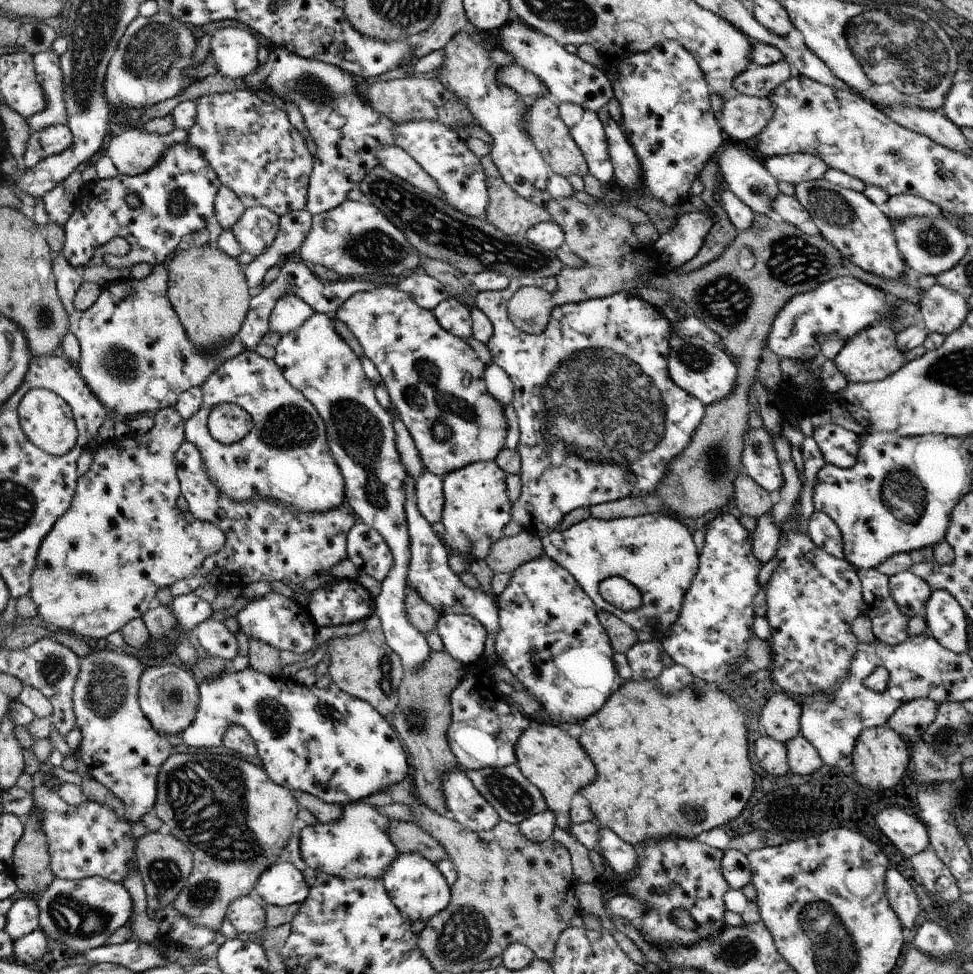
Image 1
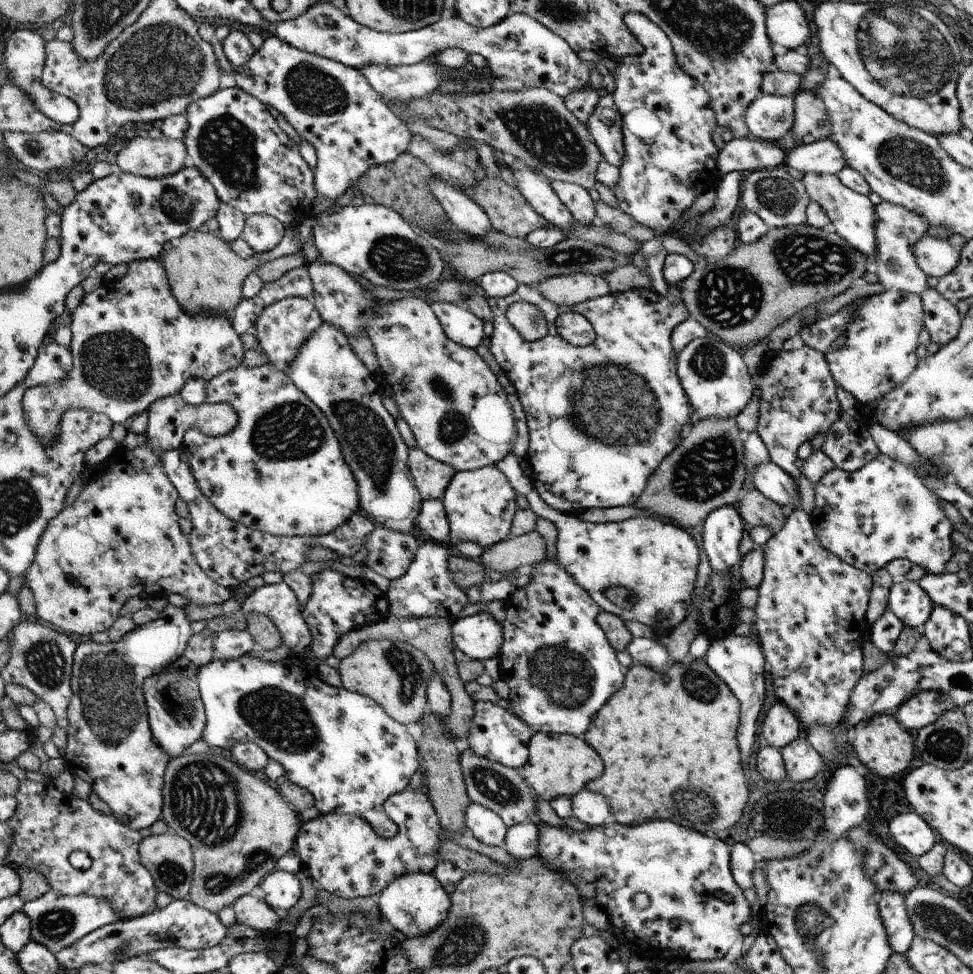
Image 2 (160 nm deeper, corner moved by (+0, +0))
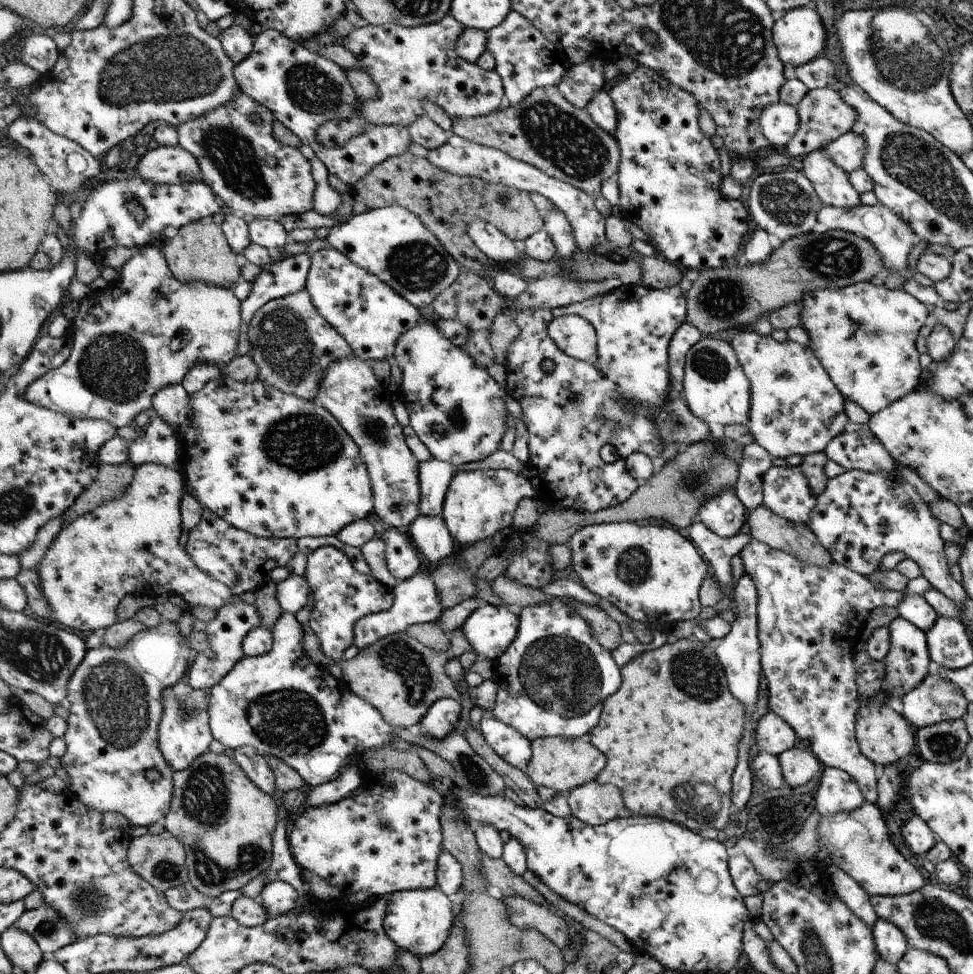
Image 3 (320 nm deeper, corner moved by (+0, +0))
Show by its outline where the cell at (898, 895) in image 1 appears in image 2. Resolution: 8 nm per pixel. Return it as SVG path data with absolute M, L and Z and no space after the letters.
M882 891L877 903L892 950L901 955L910 948L915 937L913 924L905 909L904 897L905 895L894 891Z

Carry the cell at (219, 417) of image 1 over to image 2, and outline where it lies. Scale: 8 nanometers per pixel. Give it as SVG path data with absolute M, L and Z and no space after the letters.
M178 393L167 396L164 399L158 399L157 402L148 407L147 412L149 418L146 432L147 443L137 449L118 448L109 459L106 459L102 463L100 470L104 470L104 472L95 481L84 486L72 506L67 507L65 511L62 511L61 515L58 515L50 523L50 526L42 537L41 546L38 547L37 559L34 561L33 566L30 567L28 576L26 576L26 584L30 585L35 592L39 608L38 618L42 618L42 620L58 626L62 632L66 632L68 635L82 636L84 634L84 636L91 636L95 632L108 631L116 623L116 620L122 617L122 610L126 607L128 600L135 596L151 598L152 596L168 596L169 594L176 593L184 596L188 600L188 604L192 603L196 604L196 606L216 606L216 604L222 604L231 598L230 588L214 582L201 568L201 565L197 563L192 550L192 544L190 544L190 540L188 540L186 534L186 528L182 528L182 512L178 512L178 500L182 500L183 498L181 497L181 493L177 491L177 487L173 484L173 481L169 479L169 475L165 472L161 454L164 451L181 448L182 444L184 444L184 436L190 429L198 429L202 434L212 438L219 438L223 434L228 434L238 422L236 411L228 403L204 402L198 406L192 406Z

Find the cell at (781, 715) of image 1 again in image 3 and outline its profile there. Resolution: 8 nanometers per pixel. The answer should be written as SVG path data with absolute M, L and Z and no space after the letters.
M768 711L757 723L755 740L761 751L778 756L796 744L794 728L775 712Z

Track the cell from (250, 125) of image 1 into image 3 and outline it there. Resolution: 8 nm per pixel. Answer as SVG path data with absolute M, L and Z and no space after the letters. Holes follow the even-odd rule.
M242 92L237 99L177 127L179 145L197 157L204 182L241 216L251 214L260 219L276 220L313 208L317 183L312 180L310 162L295 147L284 146L272 136L274 120L274 113L266 105ZM251 114L260 114L262 122L251 122ZM267 156L274 156L277 164L266 166Z

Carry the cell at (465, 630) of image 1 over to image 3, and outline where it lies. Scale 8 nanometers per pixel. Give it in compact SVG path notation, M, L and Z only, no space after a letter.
M502 603L499 607L480 604L462 628L474 651L496 662L513 644L520 630L518 610Z

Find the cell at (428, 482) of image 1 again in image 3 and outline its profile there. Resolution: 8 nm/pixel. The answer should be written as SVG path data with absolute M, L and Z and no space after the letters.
M419 515L405 530L414 546L418 548L426 562L440 562L452 556L454 539L450 534L442 516L429 517Z

